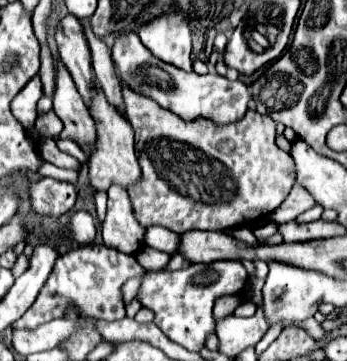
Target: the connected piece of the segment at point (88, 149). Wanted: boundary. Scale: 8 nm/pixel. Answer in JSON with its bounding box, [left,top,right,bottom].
[53,64,95,156]

